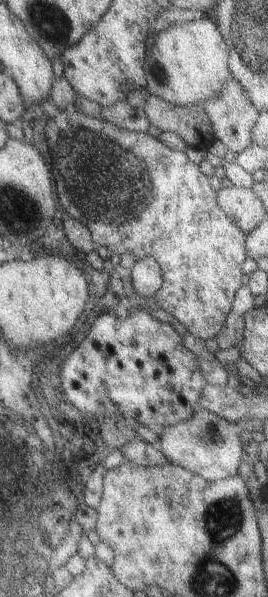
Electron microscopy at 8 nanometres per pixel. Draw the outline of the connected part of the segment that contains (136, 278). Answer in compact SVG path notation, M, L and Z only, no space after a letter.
M150 256L134 259L130 279L136 295L151 298L159 290L162 281L159 265Z

